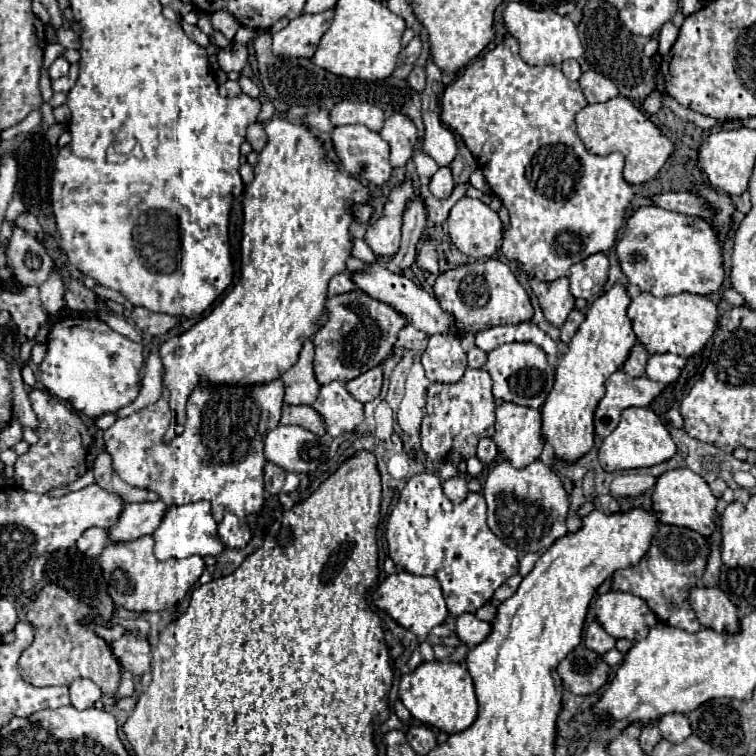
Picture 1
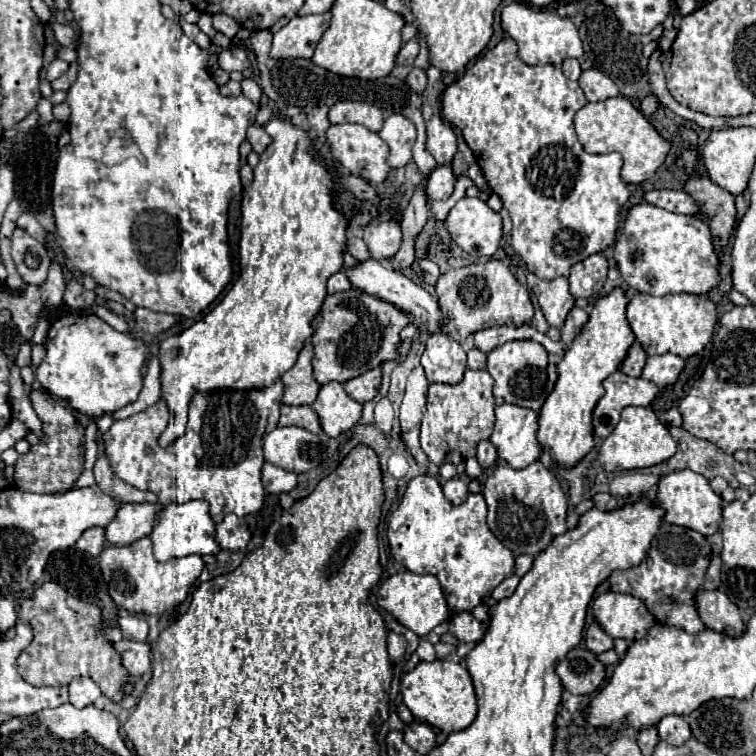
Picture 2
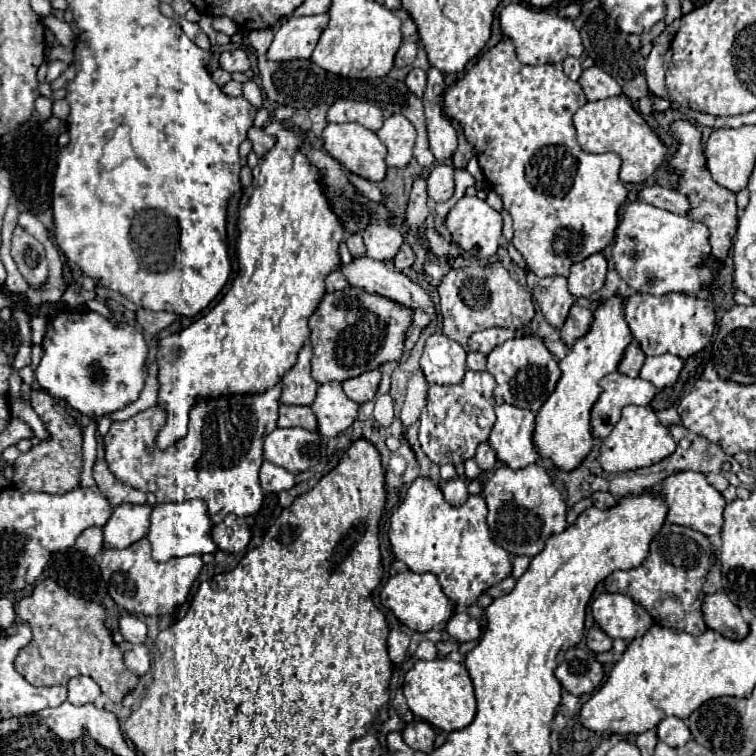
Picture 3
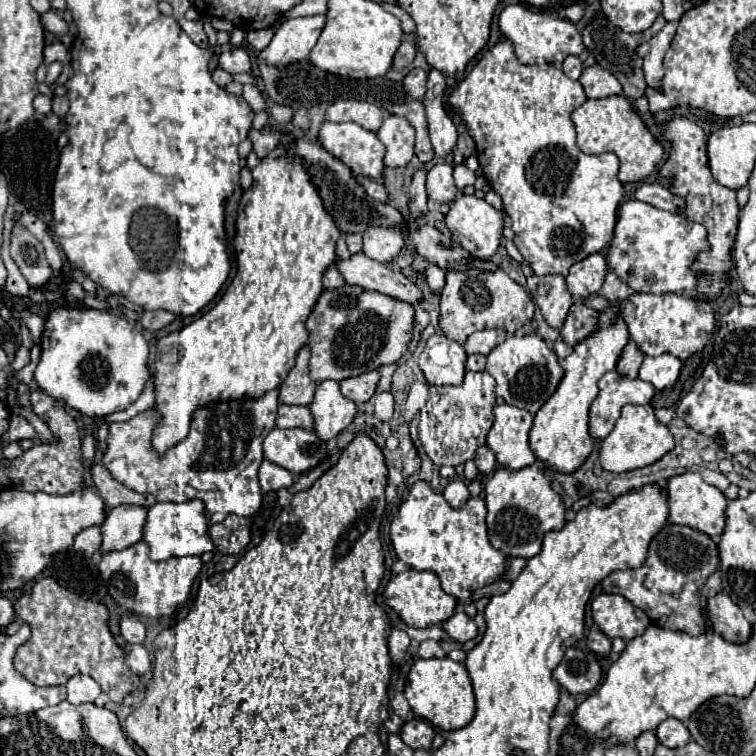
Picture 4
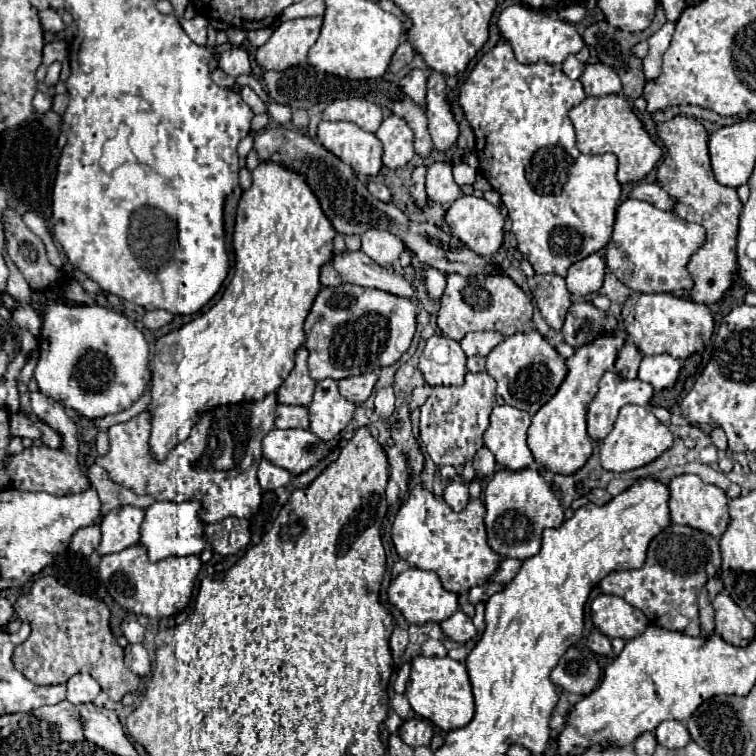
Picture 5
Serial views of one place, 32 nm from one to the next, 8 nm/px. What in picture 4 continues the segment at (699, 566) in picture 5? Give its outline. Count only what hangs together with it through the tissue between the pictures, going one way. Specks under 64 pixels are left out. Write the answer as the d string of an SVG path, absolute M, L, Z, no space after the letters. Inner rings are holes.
M666 524L652 538L648 558L642 568L612 572L604 578L602 588L608 594L626 596L634 606L642 608L656 626L700 636L706 632L700 608L700 588L718 564L718 548L710 536L688 526Z

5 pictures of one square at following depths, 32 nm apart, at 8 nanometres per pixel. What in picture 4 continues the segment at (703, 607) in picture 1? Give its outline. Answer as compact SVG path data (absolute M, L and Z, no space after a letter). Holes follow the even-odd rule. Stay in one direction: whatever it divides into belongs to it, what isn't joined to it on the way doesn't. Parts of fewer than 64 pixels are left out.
M724 592L708 598L706 616L712 630L730 642L746 642L752 632L752 626L742 616L742 610Z

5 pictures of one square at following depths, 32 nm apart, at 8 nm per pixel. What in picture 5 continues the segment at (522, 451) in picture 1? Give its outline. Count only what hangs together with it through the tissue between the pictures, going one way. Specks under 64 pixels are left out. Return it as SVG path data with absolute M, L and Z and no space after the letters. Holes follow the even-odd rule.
M508 404L494 406L492 416L490 416L490 428L484 434L484 444L496 456L496 462L502 468L522 470L522 468L528 468L528 466L534 464L534 456L532 456L532 452L530 452L530 448L526 444L526 432L528 432L530 420L532 420L532 416L528 412L524 412L524 410L512 408Z

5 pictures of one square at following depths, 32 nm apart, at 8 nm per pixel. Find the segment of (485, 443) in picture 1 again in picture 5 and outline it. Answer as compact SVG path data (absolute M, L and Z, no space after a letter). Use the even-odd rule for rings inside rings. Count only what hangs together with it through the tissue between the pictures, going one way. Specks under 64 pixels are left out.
M480 448L472 460L474 468L476 468L476 476L478 478L486 478L492 476L496 472L496 460L492 456L492 452L488 448Z

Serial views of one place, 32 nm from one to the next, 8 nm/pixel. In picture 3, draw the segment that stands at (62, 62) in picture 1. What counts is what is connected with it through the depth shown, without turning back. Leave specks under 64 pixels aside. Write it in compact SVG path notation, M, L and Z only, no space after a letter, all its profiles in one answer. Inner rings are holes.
M52 60L52 62L48 64L48 76L46 76L46 82L56 80L66 68L68 68L68 64L64 64L62 60Z

